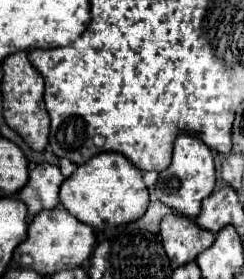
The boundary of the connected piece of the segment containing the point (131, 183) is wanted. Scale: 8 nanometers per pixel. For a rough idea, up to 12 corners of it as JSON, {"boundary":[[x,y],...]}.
{"boundary":[[99,153],[63,181],[61,205],[103,229],[143,217],[143,173]]}

